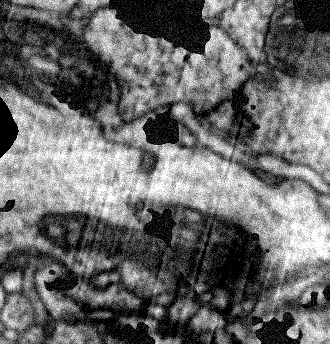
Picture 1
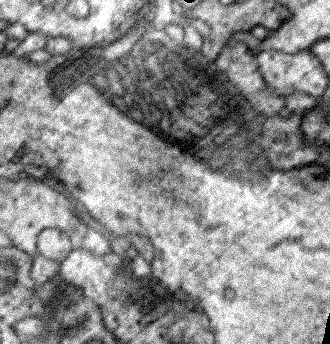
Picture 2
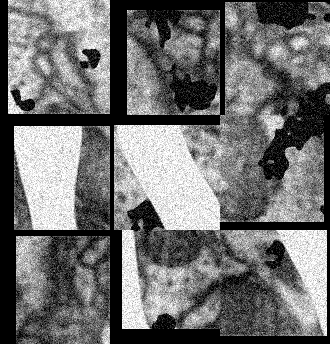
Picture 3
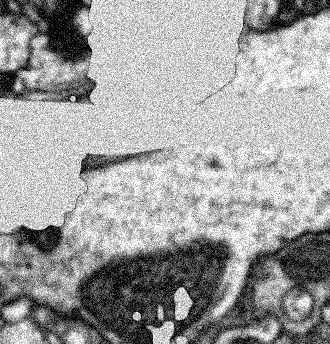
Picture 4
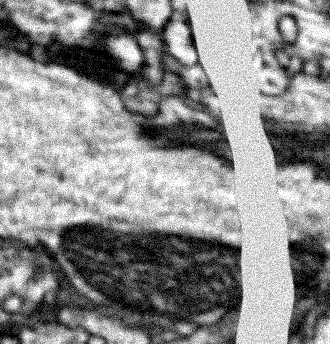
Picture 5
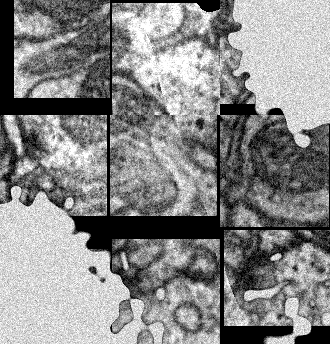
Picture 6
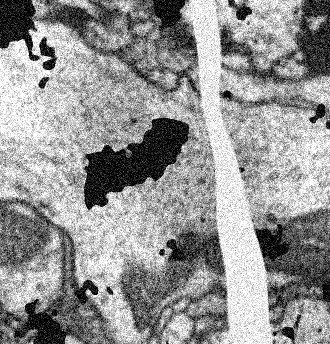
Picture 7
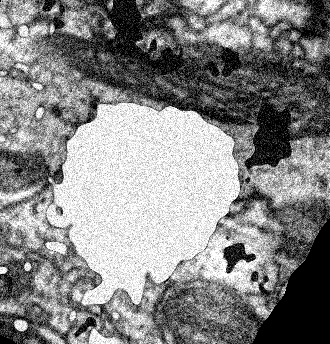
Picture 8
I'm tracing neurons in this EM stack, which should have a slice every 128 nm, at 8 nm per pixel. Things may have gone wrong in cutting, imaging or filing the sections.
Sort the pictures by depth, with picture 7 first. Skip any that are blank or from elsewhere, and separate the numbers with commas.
7, 4, 5, 2, 8, 1, 3, 6

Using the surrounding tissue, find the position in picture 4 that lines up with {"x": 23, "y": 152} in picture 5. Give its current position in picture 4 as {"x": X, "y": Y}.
{"x": 294, "y": 158}

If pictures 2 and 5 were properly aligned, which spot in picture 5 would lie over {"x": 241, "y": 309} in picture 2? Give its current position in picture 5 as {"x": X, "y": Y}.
{"x": 25, "y": 93}

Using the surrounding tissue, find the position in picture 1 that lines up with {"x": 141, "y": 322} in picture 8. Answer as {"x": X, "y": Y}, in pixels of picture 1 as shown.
{"x": 259, "y": 5}

